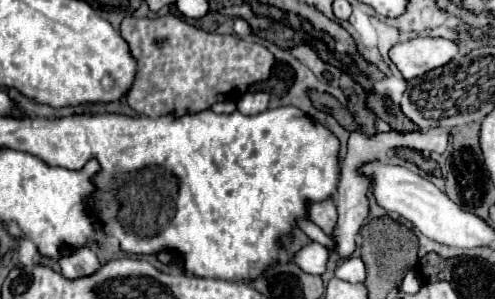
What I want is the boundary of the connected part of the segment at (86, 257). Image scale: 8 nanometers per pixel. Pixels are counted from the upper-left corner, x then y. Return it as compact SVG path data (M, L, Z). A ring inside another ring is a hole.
M77 249L71 255L65 255L59 261L59 267L61 267L63 277L79 279L79 277L87 277L87 275L97 273L101 263L91 249Z

